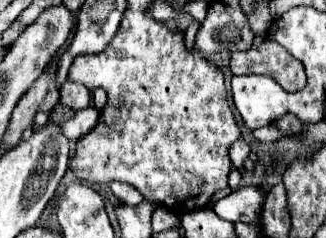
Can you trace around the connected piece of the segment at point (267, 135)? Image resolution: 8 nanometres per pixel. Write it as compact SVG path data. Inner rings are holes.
M275 124L267 126L267 128L259 128L259 130L253 130L253 136L255 140L259 142L275 142L275 140L281 140L281 132L275 128Z

